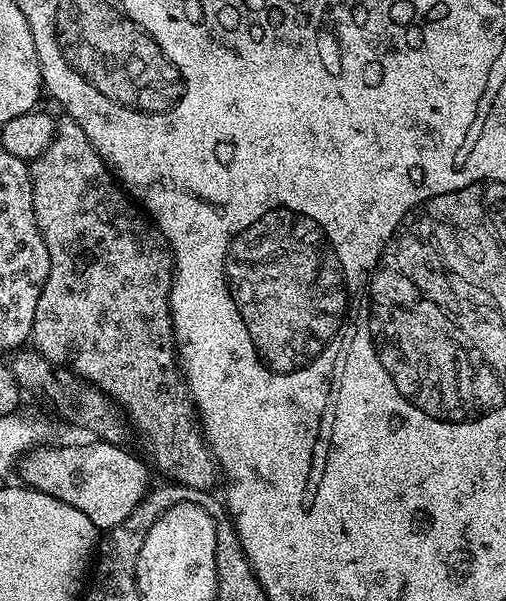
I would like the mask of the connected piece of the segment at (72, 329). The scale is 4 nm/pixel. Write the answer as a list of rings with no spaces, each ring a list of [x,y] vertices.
[[[64,115],[64,116],[61,116],[61,117],[60,117],[60,118],[59,118],[59,120],[57,120],[57,123],[56,123],[56,137],[55,137],[55,138],[54,138],[54,139],[53,139],[53,141],[52,141],[52,142],[51,142],[51,143],[50,143],[50,147],[46,147],[46,151],[42,151],[42,155],[41,155],[41,156],[40,156],[40,157],[37,157],[37,158],[36,158],[36,160],[35,160],[35,161],[33,161],[33,162],[31,162],[31,165],[30,165],[30,172],[31,172],[31,175],[32,175],[32,198],[33,198],[33,199],[34,199],[34,215],[35,215],[35,216],[36,216],[36,222],[37,222],[37,223],[38,223],[38,227],[39,227],[39,228],[40,228],[40,230],[41,230],[41,231],[42,231],[42,239],[43,239],[43,240],[44,240],[44,242],[45,242],[45,243],[46,243],[46,251],[47,251],[47,252],[48,252],[48,254],[49,254],[49,255],[50,255],[50,275],[49,275],[49,276],[48,276],[48,278],[47,278],[47,279],[46,279],[46,283],[45,283],[45,284],[44,284],[44,286],[43,286],[43,287],[42,287],[42,295],[38,295],[38,311],[34,311],[34,327],[33,327],[33,328],[32,328],[32,335],[31,335],[31,338],[30,338],[30,345],[31,345],[31,348],[32,348],[32,349],[33,349],[33,350],[35,350],[35,352],[38,352],[38,353],[40,353],[40,354],[41,354],[41,355],[42,355],[42,356],[44,356],[44,358],[45,358],[45,359],[47,359],[47,361],[53,361],[53,363],[54,363],[54,364],[56,364],[56,365],[59,365],[59,366],[60,366],[60,368],[62,368],[62,369],[69,369],[69,370],[70,370],[70,372],[72,372],[72,373],[76,373],[76,374],[77,374],[77,375],[78,375],[78,376],[79,376],[79,377],[80,377],[80,378],[82,378],[82,379],[83,379],[83,380],[84,380],[84,381],[88,381],[88,382],[90,382],[90,384],[92,384],[92,385],[93,385],[93,387],[95,387],[95,388],[98,388],[98,389],[101,389],[101,391],[103,391],[103,392],[104,392],[104,393],[105,393],[105,395],[106,395],[106,396],[108,396],[108,397],[111,397],[111,398],[112,398],[112,400],[113,400],[113,401],[115,401],[115,402],[116,402],[116,404],[117,404],[117,405],[119,405],[119,406],[120,406],[120,408],[121,408],[121,410],[123,410],[123,412],[124,412],[124,413],[125,413],[125,414],[126,414],[126,417],[127,417],[127,420],[128,420],[128,421],[129,421],[129,422],[131,422],[131,424],[132,424],[132,421],[133,421],[133,423],[134,423],[134,424],[136,424],[136,429],[137,429],[137,431],[138,431],[138,432],[140,432],[140,433],[144,433],[144,445],[145,445],[145,447],[146,447],[146,448],[148,448],[148,453],[149,453],[149,455],[150,455],[150,456],[152,456],[152,461],[153,461],[153,462],[152,462],[152,461],[151,461],[151,464],[152,464],[152,465],[153,465],[153,466],[154,466],[154,469],[155,469],[155,465],[154,465],[154,464],[156,464],[156,469],[157,469],[157,471],[158,471],[158,472],[160,472],[160,473],[165,473],[165,475],[166,475],[166,476],[168,476],[168,477],[165,477],[165,478],[167,478],[167,480],[168,480],[168,481],[169,481],[169,482],[172,482],[172,483],[175,483],[175,484],[177,484],[177,485],[182,485],[182,486],[184,486],[184,488],[185,488],[185,489],[206,489],[206,490],[209,490],[209,491],[212,491],[212,490],[215,490],[215,488],[214,488],[214,487],[215,487],[215,485],[216,485],[216,477],[217,477],[217,481],[218,481],[218,466],[217,466],[217,464],[216,464],[216,456],[214,456],[214,455],[213,455],[213,453],[212,453],[212,451],[211,451],[211,449],[209,449],[209,447],[208,447],[208,443],[207,443],[207,441],[205,441],[205,439],[204,439],[204,435],[203,435],[203,432],[202,432],[202,430],[201,430],[201,428],[200,428],[200,426],[199,426],[199,424],[198,424],[198,418],[197,418],[197,416],[196,416],[196,411],[195,411],[195,408],[194,408],[194,406],[193,406],[193,403],[192,403],[192,395],[191,395],[191,393],[189,393],[189,391],[188,391],[188,382],[187,382],[187,381],[185,381],[185,380],[184,380],[184,374],[183,374],[183,372],[182,372],[182,370],[181,370],[181,367],[180,367],[180,363],[179,363],[179,360],[178,360],[178,354],[177,354],[177,351],[176,351],[176,336],[174,336],[174,334],[173,334],[173,333],[172,333],[172,308],[170,308],[170,306],[169,306],[169,305],[168,305],[168,300],[169,300],[169,299],[170,299],[170,291],[171,291],[171,290],[172,290],[172,274],[173,274],[173,272],[174,272],[174,262],[173,262],[173,260],[172,260],[172,247],[171,247],[171,245],[169,245],[169,243],[168,243],[168,241],[167,241],[167,240],[166,240],[166,239],[165,239],[165,237],[164,237],[164,236],[162,236],[162,234],[161,234],[161,233],[160,233],[160,231],[159,231],[159,229],[157,229],[157,228],[156,228],[156,226],[155,226],[155,224],[153,224],[153,222],[152,222],[152,221],[151,221],[151,220],[149,220],[149,218],[148,218],[148,217],[147,217],[147,216],[145,216],[145,214],[144,214],[144,213],[143,213],[143,212],[141,212],[141,210],[140,210],[140,209],[139,209],[139,208],[137,208],[137,206],[136,206],[136,205],[135,205],[135,204],[134,204],[134,201],[133,201],[133,198],[132,198],[132,197],[131,197],[131,196],[129,196],[129,194],[128,194],[128,193],[127,193],[127,192],[125,192],[125,190],[124,190],[124,189],[123,189],[123,188],[121,188],[121,186],[120,186],[120,185],[119,185],[119,184],[118,184],[118,182],[117,182],[117,180],[116,180],[116,178],[115,178],[115,176],[113,176],[113,174],[112,174],[112,173],[111,173],[111,172],[110,172],[110,170],[109,170],[109,168],[108,168],[108,166],[107,166],[107,165],[105,165],[105,163],[104,163],[104,160],[103,160],[103,159],[101,159],[101,157],[100,157],[100,156],[99,156],[99,155],[98,155],[98,151],[97,151],[97,150],[96,150],[96,149],[95,149],[95,147],[93,147],[93,146],[92,146],[92,144],[91,144],[91,143],[90,143],[90,139],[86,139],[86,131],[82,131],[82,127],[78,127],[78,123],[74,123],[74,119],[73,119],[73,118],[72,118],[72,117],[70,117],[70,116],[67,116],[67,115]]]

